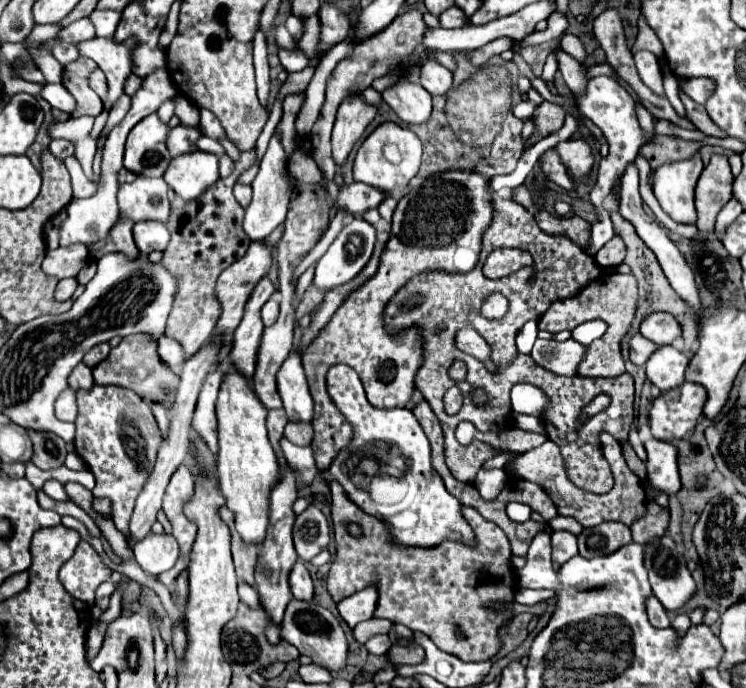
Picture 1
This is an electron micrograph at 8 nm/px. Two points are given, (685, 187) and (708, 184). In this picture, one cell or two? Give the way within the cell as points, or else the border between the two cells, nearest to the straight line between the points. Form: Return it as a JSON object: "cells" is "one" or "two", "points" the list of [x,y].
{"cells":"two","points":[[695,224],[695,221],[697,221],[697,212],[695,209],[694,200],[695,187],[704,168]]}

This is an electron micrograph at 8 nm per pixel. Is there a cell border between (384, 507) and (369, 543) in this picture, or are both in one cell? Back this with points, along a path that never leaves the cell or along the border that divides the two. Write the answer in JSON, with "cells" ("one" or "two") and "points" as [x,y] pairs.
{"cells":"two","points":[[346,496],[362,512],[376,517],[388,526],[389,539],[393,545],[410,548]]}

